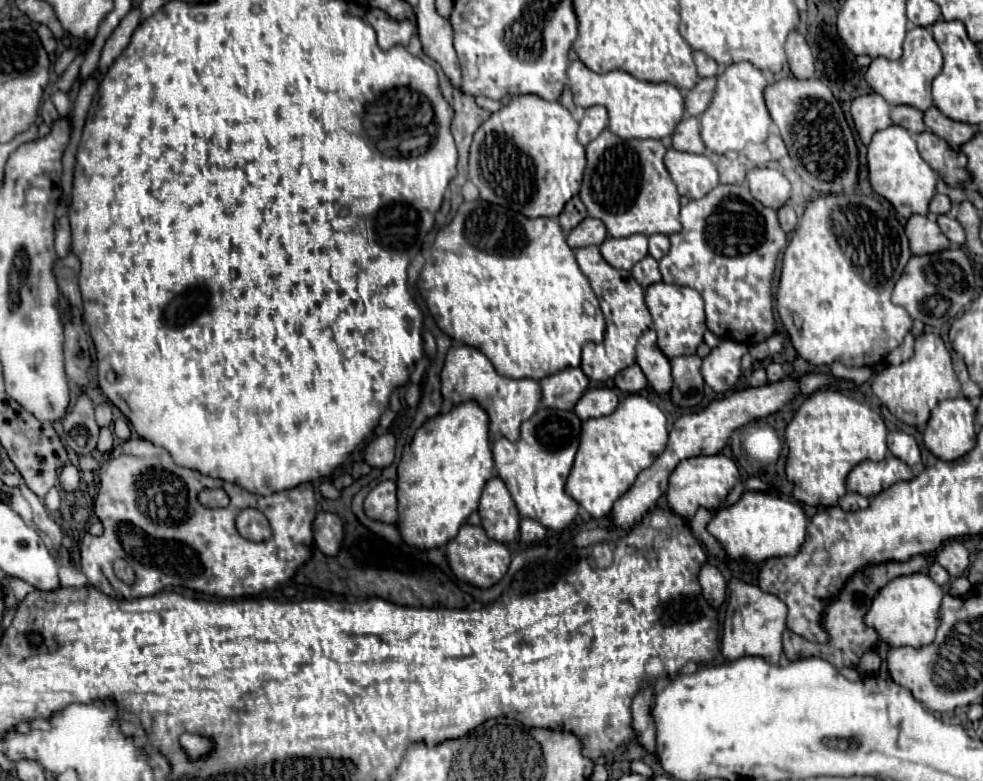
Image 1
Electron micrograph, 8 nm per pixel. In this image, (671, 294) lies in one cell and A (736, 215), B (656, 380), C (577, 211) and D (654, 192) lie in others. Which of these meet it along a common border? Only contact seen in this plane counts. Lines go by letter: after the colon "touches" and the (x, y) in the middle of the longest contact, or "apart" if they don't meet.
A: touches (697, 292)
B: touches (657, 344)
C: apart
D: apart

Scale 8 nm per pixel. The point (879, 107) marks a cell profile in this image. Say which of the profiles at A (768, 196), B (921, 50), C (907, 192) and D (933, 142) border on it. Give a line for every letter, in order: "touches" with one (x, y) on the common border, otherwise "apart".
A: apart
B: touches (881, 96)
C: touches (878, 130)
D: apart

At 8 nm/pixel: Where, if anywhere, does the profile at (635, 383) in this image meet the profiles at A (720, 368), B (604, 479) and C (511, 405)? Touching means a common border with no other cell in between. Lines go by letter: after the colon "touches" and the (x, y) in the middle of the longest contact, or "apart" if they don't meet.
A: apart
B: touches (633, 393)
C: apart

